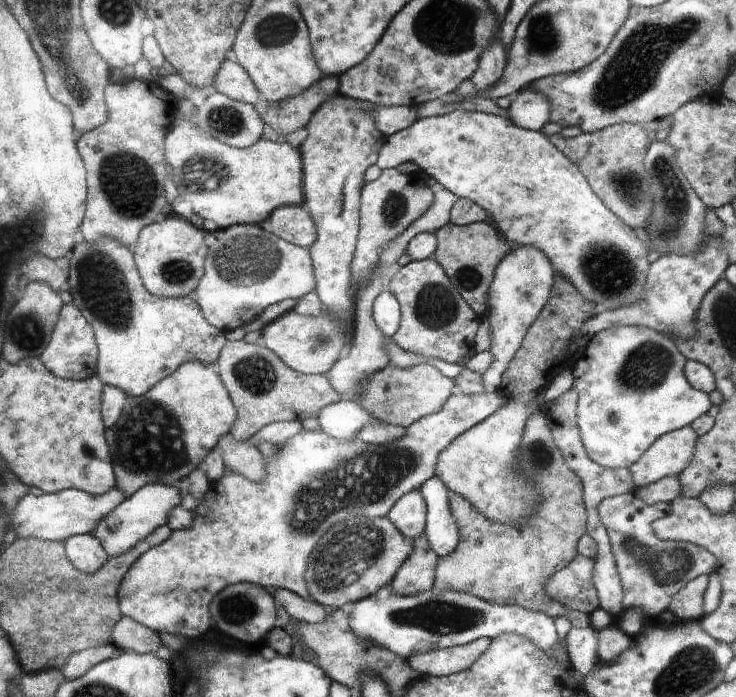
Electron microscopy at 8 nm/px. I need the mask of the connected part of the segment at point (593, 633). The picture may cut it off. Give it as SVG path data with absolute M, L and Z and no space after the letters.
M592 626L585 629L572 627L565 638L570 665L584 677L601 662L597 653L597 632Z

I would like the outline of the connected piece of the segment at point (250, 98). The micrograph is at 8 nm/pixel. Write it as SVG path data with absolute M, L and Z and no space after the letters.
M229 59L222 61L220 72L213 78L211 85L218 93L251 105L255 104L260 94L245 67Z

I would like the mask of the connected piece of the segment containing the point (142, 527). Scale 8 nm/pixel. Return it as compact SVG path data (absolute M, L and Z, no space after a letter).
M148 483L132 493L122 504L119 504L108 516L105 516L95 528L96 535L106 547L108 556L119 555L128 547L148 536L157 526L164 525L168 511L179 505L181 496L174 485Z

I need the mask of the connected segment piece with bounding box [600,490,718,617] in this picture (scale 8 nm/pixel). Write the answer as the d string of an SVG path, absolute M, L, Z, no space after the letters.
M636 490L632 493L624 493L614 497L605 498L600 504L600 519L609 533L609 541L612 543L613 554L616 558L617 570L623 586L623 608L641 609L646 616L658 616L672 604L676 593L701 575L716 572L717 558L705 548L695 543L686 541L667 541L659 539L653 531L653 522L672 514L671 503L658 502L654 506L648 506L639 500Z

